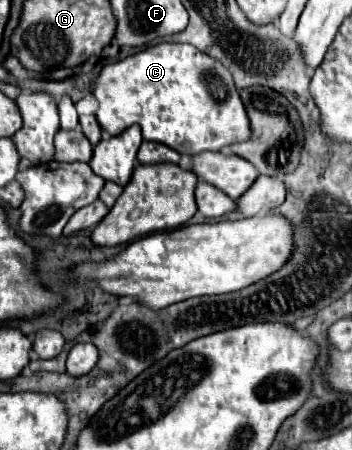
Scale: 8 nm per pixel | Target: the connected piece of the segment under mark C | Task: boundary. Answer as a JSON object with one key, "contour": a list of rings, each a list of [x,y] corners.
{"contour":[[[158,44],[120,62],[104,66],[98,76],[98,84],[94,86],[94,96],[100,104],[96,118],[102,130],[106,130],[110,136],[118,136],[128,126],[138,124],[142,128],[144,140],[166,144],[178,154],[196,156],[206,150],[218,152],[224,146],[244,142],[252,134],[248,114],[238,90],[234,88],[232,74],[220,62],[196,50],[192,44]]]}

